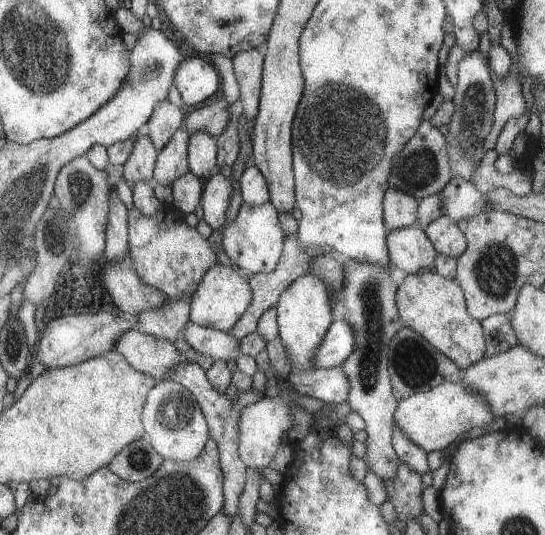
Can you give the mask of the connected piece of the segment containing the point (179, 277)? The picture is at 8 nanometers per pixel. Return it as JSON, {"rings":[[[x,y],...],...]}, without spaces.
{"rings":[[[135,205],[127,210],[128,256],[134,260],[139,278],[147,286],[156,288],[167,300],[191,298],[203,275],[214,265],[212,246],[200,238],[195,227],[186,224],[186,214],[173,206],[161,205],[156,214],[143,214]]]}

